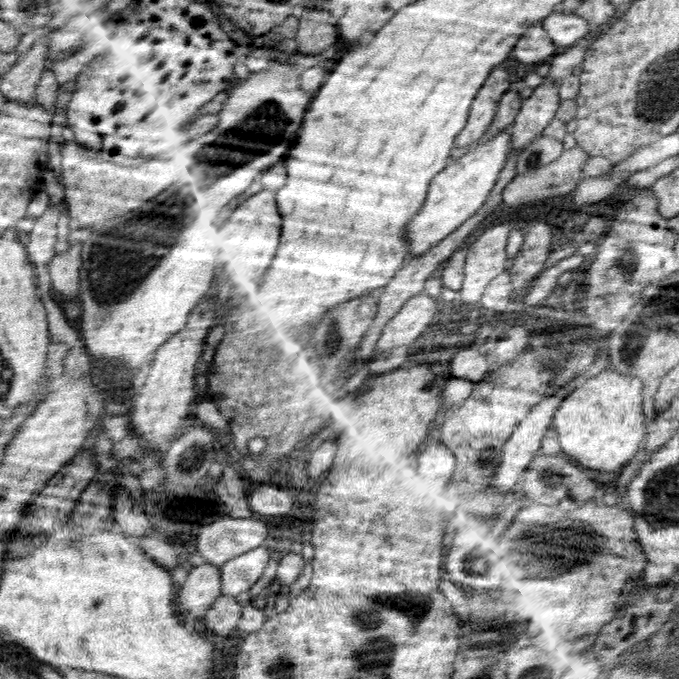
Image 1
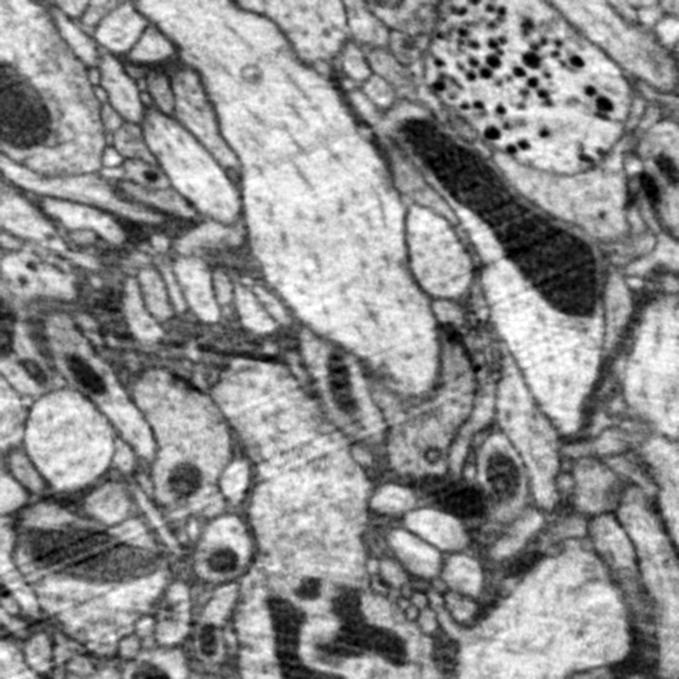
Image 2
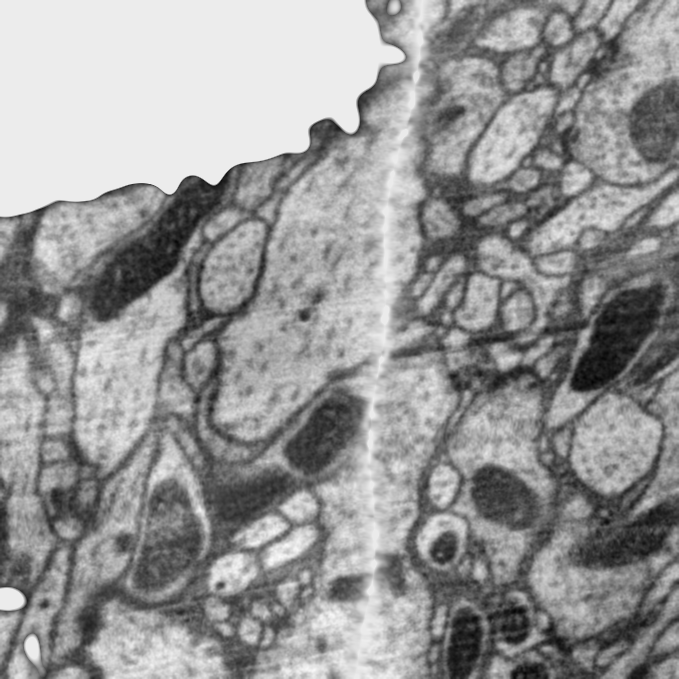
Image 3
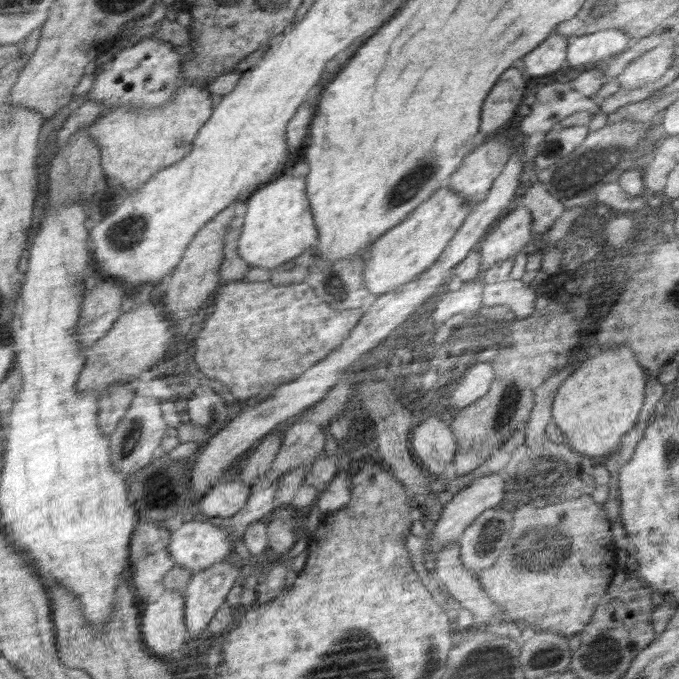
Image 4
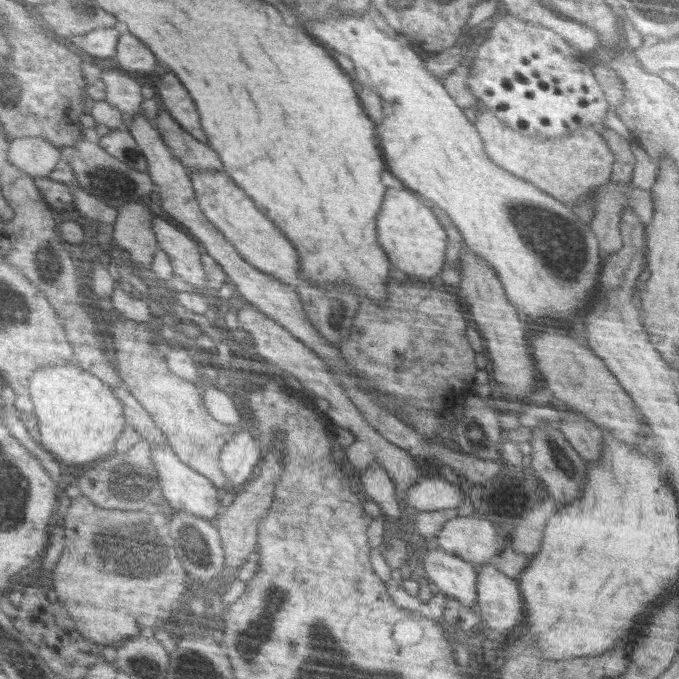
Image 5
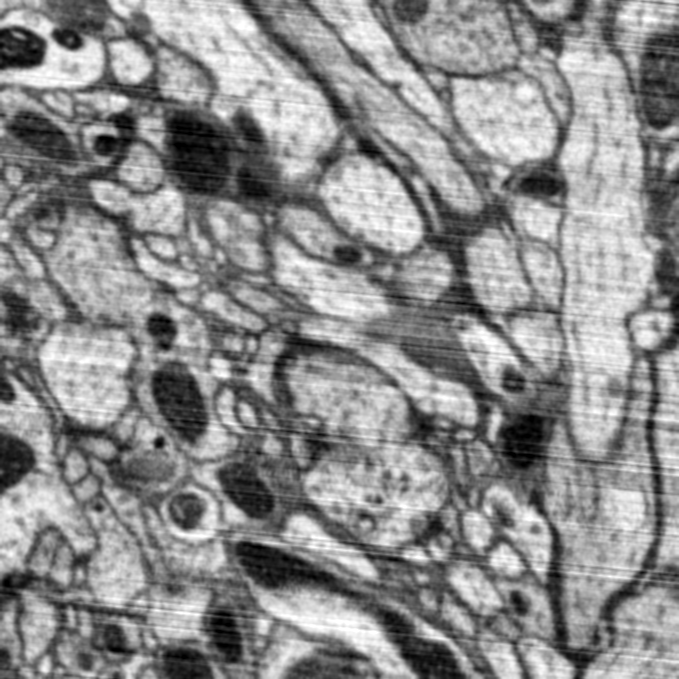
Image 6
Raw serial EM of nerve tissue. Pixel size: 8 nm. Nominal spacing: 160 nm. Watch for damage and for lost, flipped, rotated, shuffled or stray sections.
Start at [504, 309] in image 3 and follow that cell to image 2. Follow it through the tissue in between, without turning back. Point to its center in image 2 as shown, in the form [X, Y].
[151, 288]

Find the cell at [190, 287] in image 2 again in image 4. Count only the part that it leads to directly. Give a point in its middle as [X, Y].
[514, 236]

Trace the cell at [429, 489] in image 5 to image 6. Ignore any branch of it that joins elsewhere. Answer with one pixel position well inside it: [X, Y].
[479, 535]

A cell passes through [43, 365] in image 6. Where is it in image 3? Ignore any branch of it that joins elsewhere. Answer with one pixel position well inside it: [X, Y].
[615, 443]

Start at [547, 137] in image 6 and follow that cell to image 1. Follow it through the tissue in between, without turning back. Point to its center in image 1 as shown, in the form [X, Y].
[94, 190]

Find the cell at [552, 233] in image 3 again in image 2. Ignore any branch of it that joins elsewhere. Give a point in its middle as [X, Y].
[67, 215]

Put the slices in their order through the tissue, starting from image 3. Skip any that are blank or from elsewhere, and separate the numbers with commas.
3, 2, 1, 5, 4, 6

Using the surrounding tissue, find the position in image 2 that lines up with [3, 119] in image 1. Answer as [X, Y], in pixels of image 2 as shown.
[678, 113]

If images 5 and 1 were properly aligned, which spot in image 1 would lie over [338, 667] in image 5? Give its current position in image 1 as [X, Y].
[344, 673]

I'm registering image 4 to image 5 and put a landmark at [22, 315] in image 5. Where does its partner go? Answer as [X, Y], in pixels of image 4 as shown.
[656, 315]

